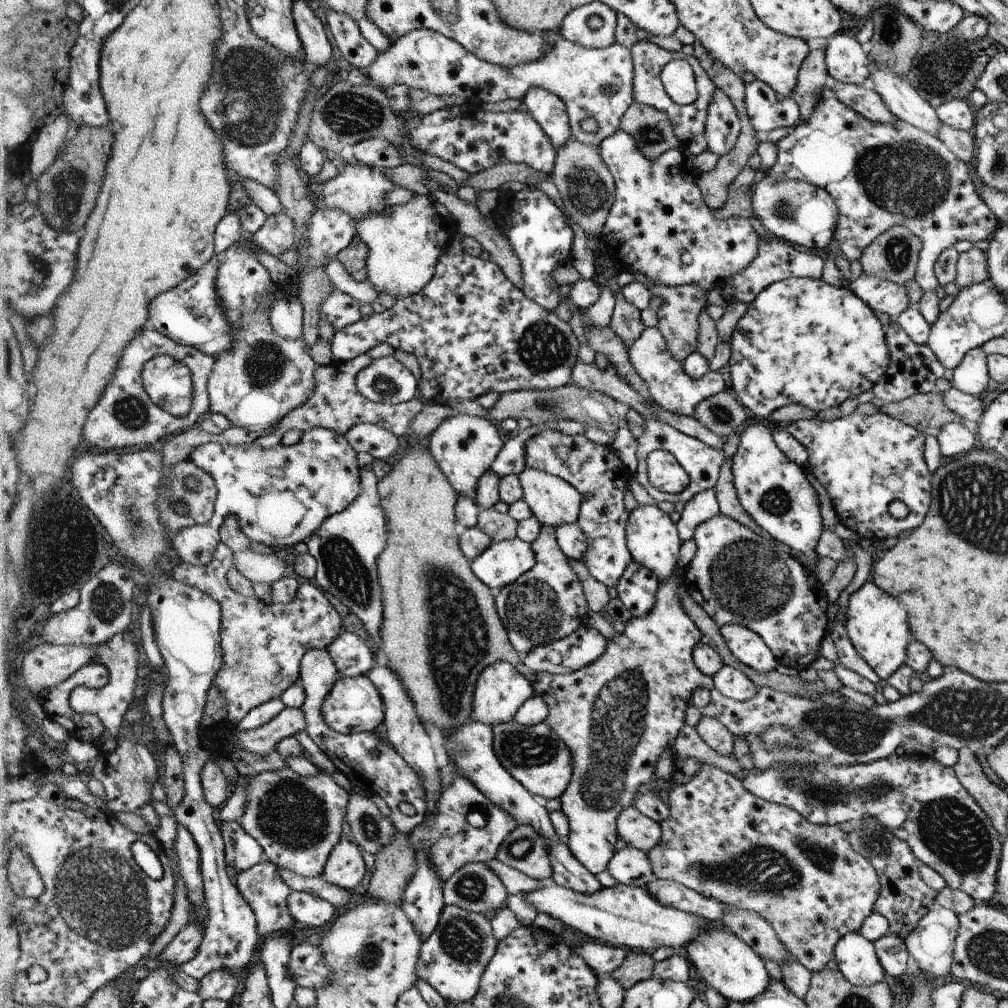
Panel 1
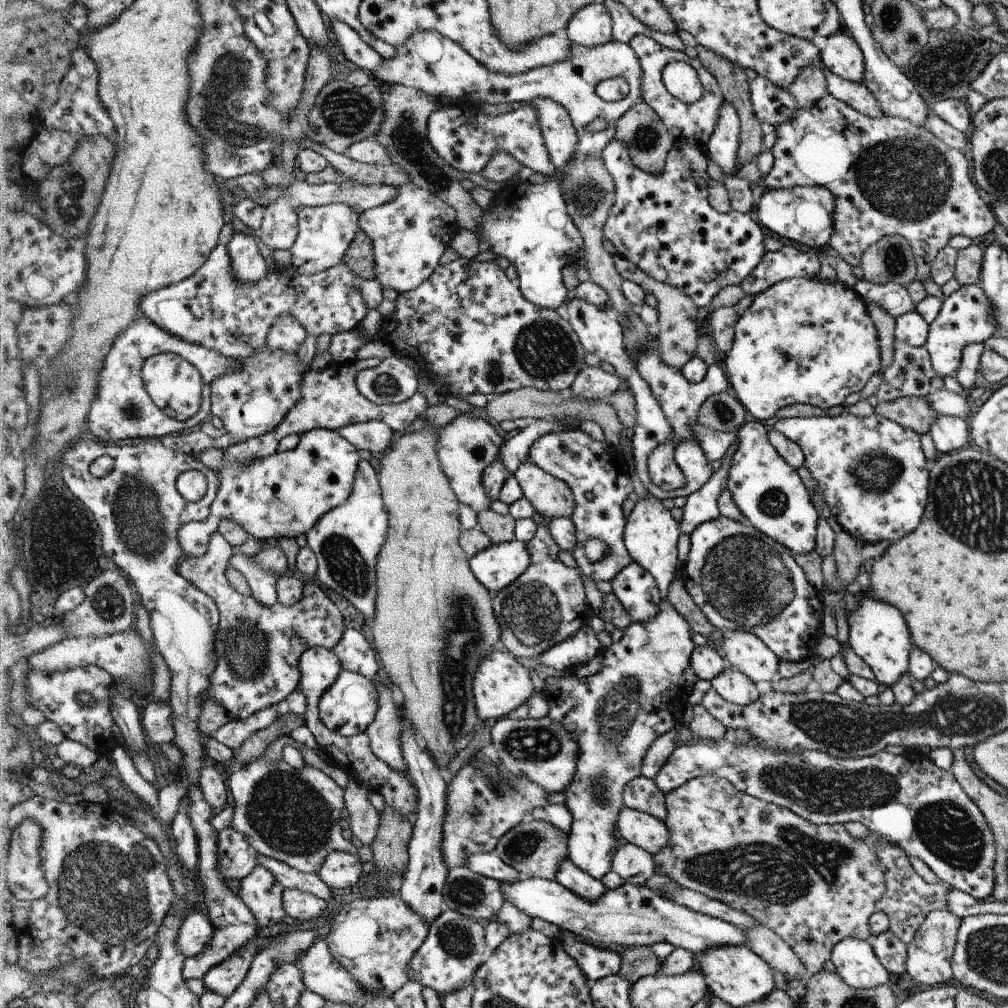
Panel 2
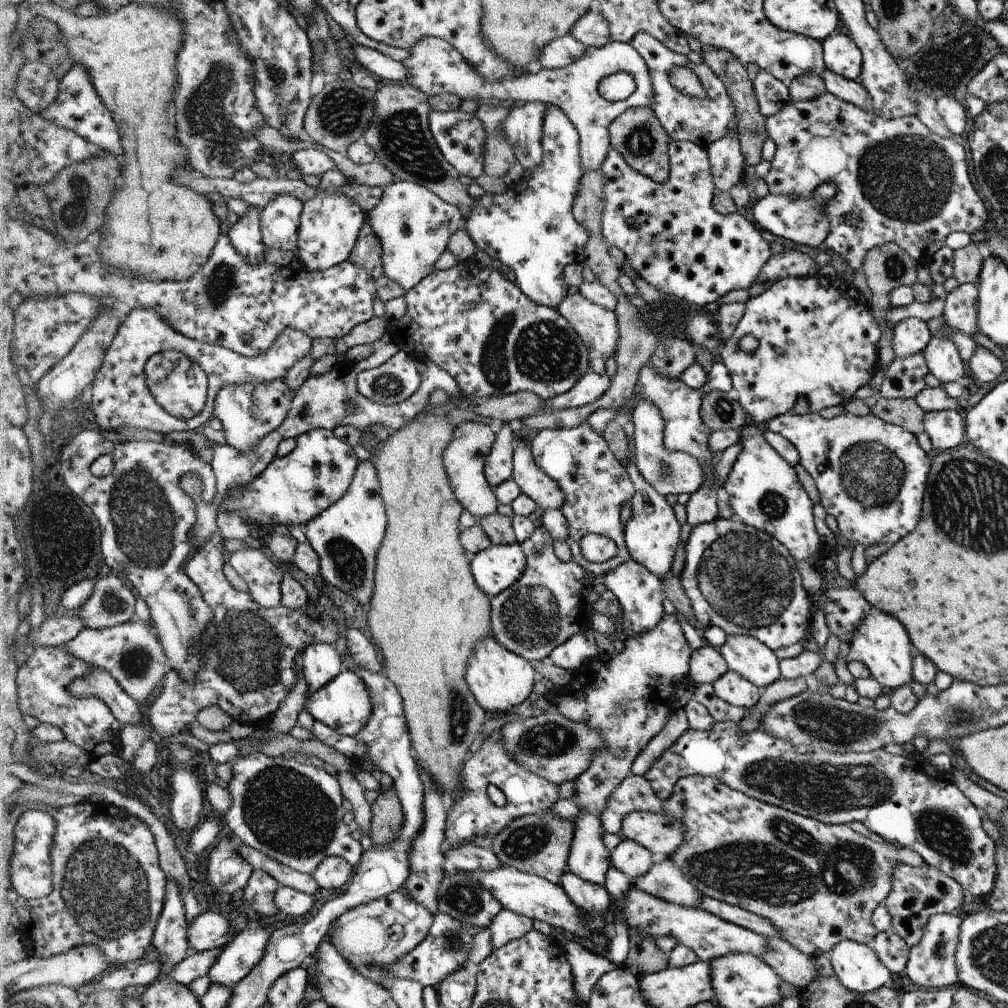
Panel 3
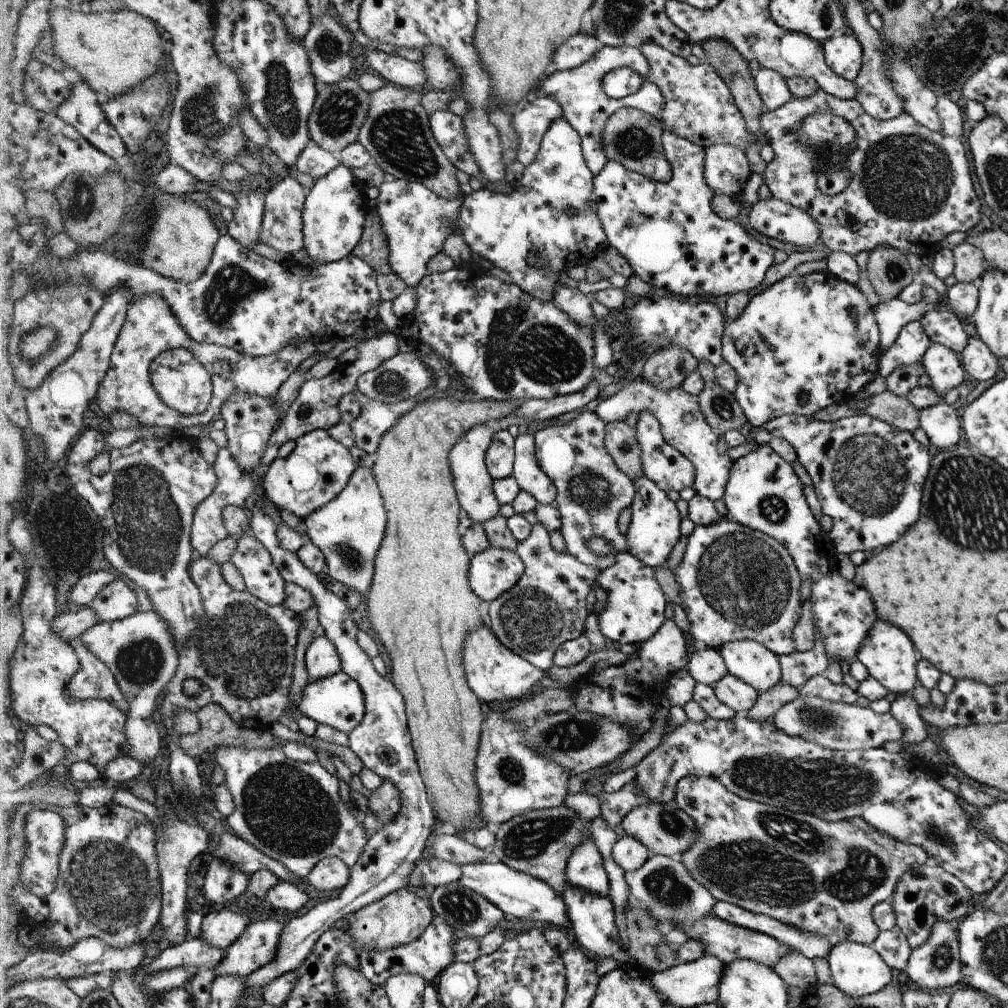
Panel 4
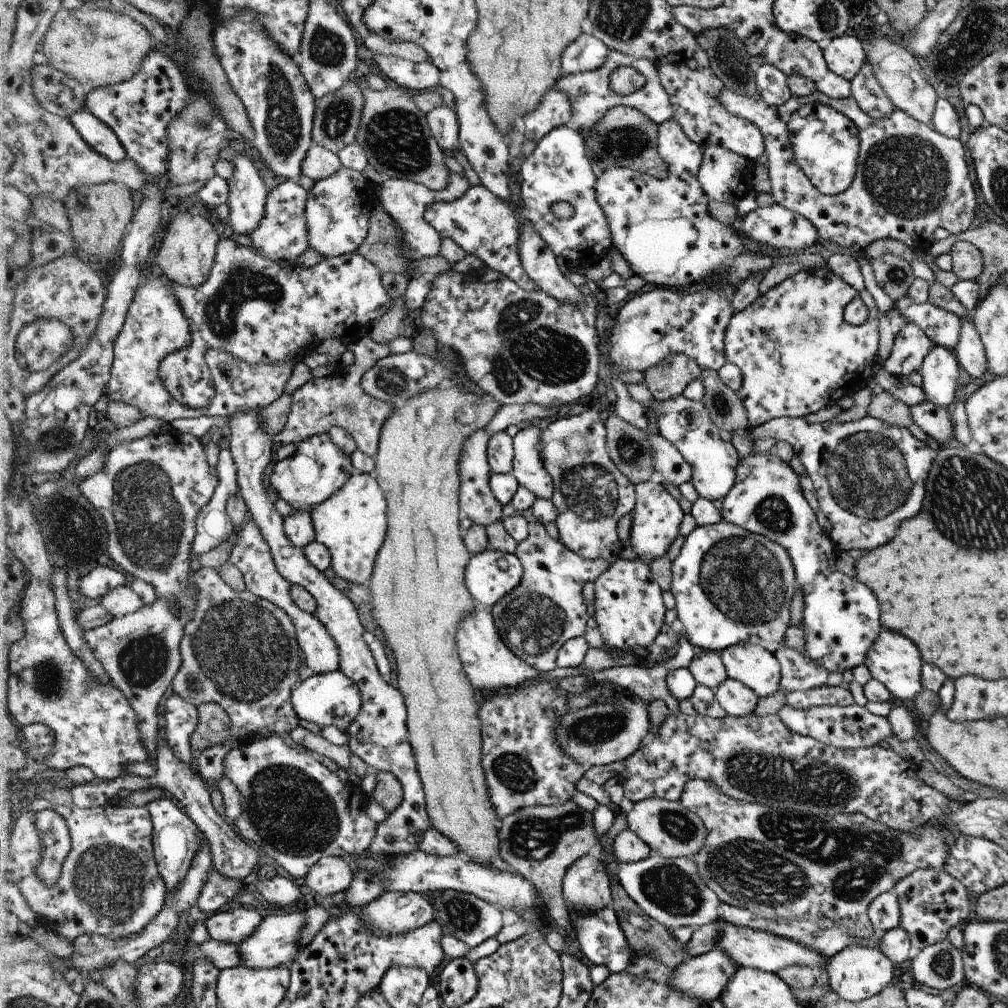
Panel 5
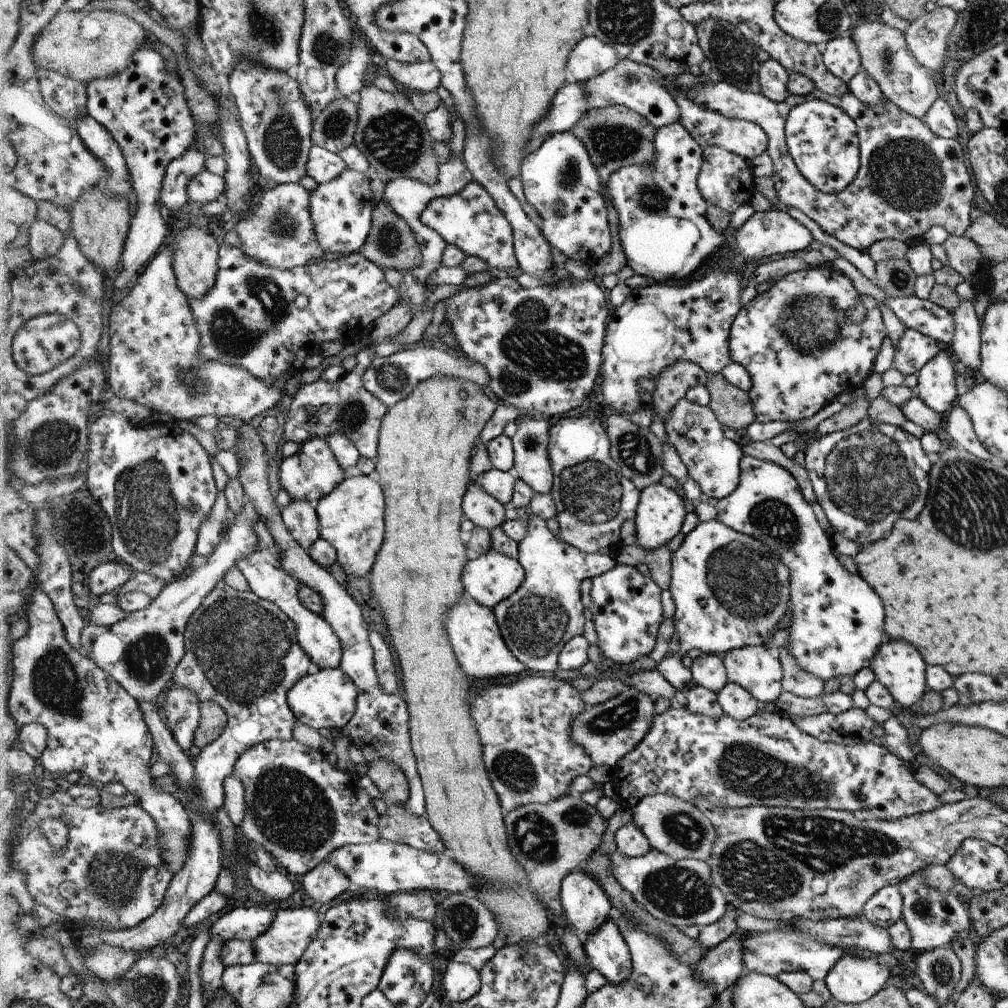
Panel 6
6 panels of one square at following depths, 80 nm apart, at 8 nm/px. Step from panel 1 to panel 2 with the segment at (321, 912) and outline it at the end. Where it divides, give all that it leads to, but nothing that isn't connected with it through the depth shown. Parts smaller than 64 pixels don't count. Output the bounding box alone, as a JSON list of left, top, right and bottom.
[283,888,329,922]

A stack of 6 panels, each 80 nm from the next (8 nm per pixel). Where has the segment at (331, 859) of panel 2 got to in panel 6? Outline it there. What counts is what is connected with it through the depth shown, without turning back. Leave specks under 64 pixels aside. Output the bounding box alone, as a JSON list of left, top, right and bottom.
[302,861,351,906]

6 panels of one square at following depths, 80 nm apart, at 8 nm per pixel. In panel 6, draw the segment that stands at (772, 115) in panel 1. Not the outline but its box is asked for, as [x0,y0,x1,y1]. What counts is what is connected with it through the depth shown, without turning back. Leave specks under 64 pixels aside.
[759,59,789,103]

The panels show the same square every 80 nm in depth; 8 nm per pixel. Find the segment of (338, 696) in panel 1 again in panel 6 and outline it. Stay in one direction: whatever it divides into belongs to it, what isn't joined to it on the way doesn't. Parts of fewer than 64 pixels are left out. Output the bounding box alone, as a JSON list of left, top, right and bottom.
[288,668,359,730]

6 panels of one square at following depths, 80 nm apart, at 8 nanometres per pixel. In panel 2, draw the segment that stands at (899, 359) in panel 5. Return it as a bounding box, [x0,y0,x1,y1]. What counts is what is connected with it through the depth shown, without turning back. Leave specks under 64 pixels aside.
[895,310,930,347]

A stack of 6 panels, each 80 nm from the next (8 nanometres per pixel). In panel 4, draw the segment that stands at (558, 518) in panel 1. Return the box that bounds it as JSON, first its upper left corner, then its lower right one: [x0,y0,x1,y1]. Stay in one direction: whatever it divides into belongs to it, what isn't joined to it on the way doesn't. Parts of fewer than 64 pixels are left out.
[512,430,556,504]

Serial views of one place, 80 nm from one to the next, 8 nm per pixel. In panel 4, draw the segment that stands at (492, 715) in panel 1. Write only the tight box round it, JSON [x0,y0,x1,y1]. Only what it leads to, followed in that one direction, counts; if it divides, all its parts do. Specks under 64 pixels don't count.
[464,624,548,705]

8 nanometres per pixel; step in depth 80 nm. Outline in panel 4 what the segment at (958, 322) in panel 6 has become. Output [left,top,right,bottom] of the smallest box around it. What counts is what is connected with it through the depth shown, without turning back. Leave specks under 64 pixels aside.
[962,336,1001,383]

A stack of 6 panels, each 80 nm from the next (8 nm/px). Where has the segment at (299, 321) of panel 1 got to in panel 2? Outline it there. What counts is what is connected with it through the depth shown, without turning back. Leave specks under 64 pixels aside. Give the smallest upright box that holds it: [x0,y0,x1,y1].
[268,315,307,353]

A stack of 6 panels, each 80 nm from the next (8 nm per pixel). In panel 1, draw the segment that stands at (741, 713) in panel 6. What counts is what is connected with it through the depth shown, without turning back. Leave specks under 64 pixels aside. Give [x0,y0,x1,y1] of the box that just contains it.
[712,664,758,701]

